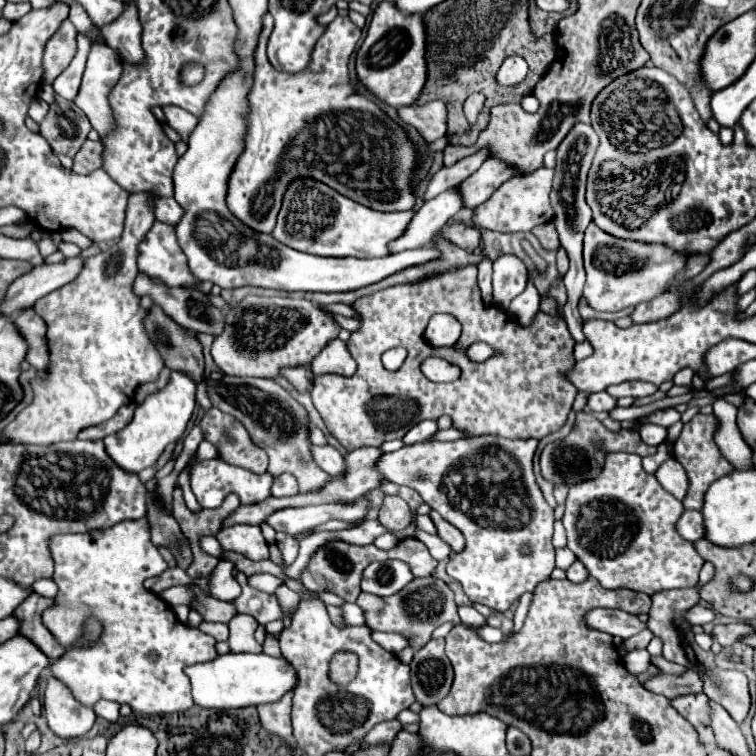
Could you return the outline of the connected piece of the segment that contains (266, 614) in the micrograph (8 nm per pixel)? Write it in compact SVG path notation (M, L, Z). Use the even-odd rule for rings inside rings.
M242 572L237 573L236 580L242 589L240 597L234 601L238 613L252 615L260 625L266 625L268 621L274 621L274 619L288 619L288 615L282 611L274 593L262 593L262 591L250 589L247 577Z

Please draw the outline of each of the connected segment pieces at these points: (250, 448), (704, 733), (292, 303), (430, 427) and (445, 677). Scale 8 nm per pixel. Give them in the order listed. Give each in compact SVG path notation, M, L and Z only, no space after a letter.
M216 407L208 409L200 421L204 439L214 443L220 451L220 459L230 465L244 467L252 473L264 473L268 467L268 455L258 445L252 443L248 431L234 419L218 411Z
M704 693L700 695L682 695L670 701L670 705L686 719L690 725L698 731L700 743L710 745L714 741L714 735L708 727L710 721L710 707L708 707L708 697Z
M248 295L224 315L226 327L222 335L214 337L210 353L222 373L236 377L276 379L282 367L310 367L314 355L338 337L342 329L330 313L308 299Z
M422 421L416 427L412 427L406 435L404 435L404 443L406 445L414 445L420 441L430 441L430 437L436 433L436 421Z
M432 639L420 651L416 651L410 669L416 701L420 701L424 707L436 705L448 695L454 673L444 653L444 639Z

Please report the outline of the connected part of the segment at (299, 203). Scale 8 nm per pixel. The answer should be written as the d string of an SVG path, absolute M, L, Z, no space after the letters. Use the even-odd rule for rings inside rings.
M298 179L284 195L272 235L296 251L322 257L386 257L390 255L388 243L406 231L414 213L414 209L398 213L374 211L342 197L324 183L314 179Z

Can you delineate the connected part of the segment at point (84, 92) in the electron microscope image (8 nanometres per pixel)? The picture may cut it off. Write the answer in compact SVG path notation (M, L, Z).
M106 44L93 45L87 57L80 89L74 103L82 110L82 113L86 113L90 125L98 131L100 137L110 135L114 129L114 115L112 115L110 103L108 103L108 95L120 77L122 77L122 63L118 61L118 55L114 53L114 50Z

